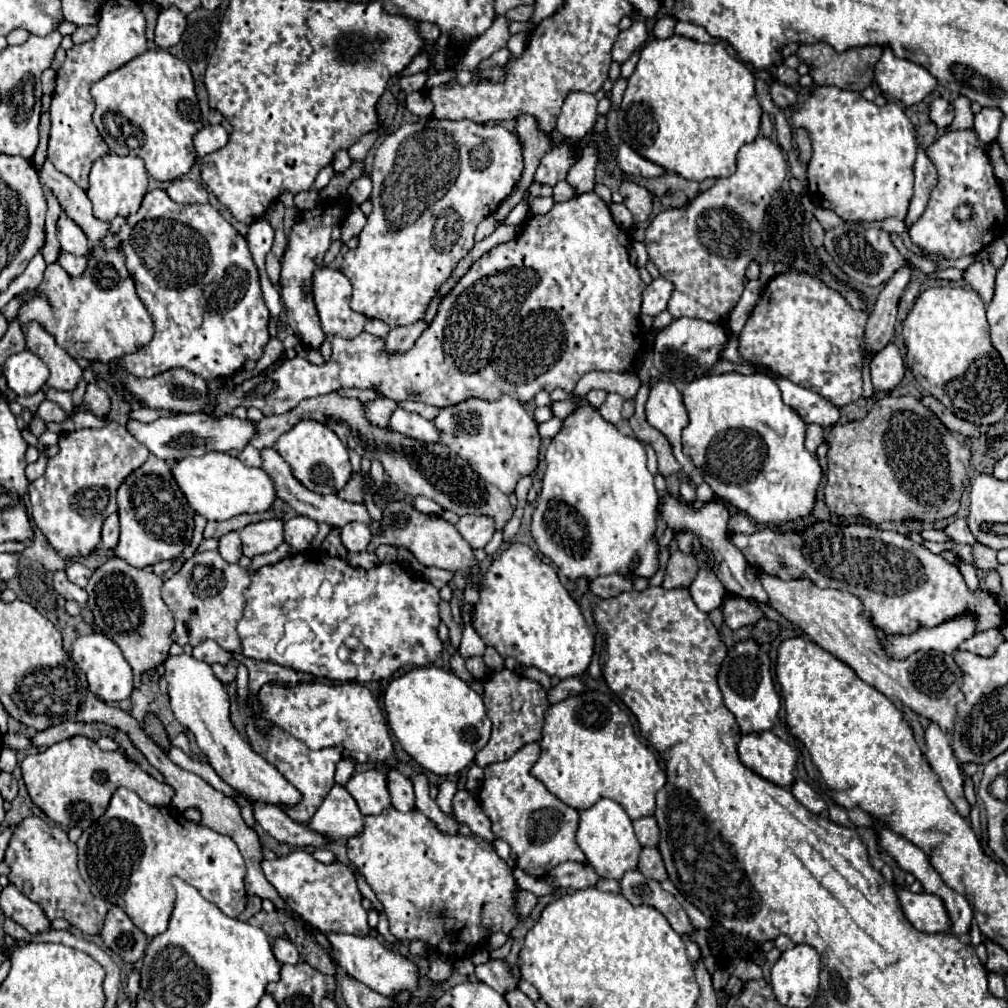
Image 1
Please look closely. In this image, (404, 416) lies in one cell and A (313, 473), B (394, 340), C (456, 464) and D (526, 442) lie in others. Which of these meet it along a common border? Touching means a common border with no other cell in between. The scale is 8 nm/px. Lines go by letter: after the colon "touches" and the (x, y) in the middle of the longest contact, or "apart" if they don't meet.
A: apart
B: apart
C: touches (411, 436)
D: touches (436, 430)

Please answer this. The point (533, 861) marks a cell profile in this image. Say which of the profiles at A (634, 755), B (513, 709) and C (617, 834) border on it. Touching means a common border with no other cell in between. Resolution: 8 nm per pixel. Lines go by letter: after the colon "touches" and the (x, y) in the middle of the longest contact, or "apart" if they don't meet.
A: touches (545, 785)
B: touches (512, 754)
C: touches (577, 841)

